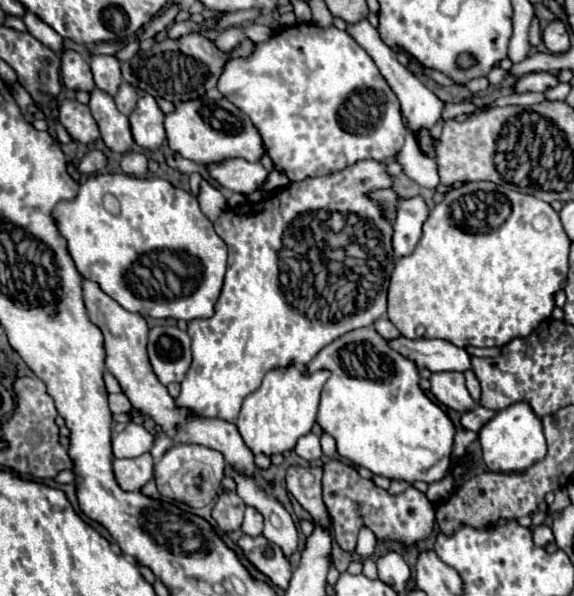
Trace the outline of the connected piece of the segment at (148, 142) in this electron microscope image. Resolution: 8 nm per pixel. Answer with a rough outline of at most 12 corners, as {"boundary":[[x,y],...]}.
{"boundary":[[151,95],[129,115],[139,147],[157,151],[165,141],[163,113]]}

